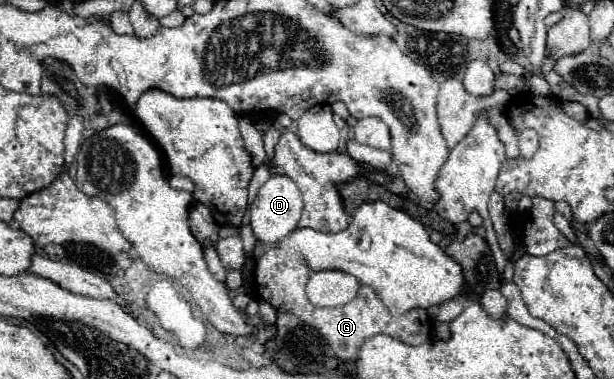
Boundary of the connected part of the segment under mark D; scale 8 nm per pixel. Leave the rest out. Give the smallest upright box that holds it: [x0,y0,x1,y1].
[250,175,302,243]

